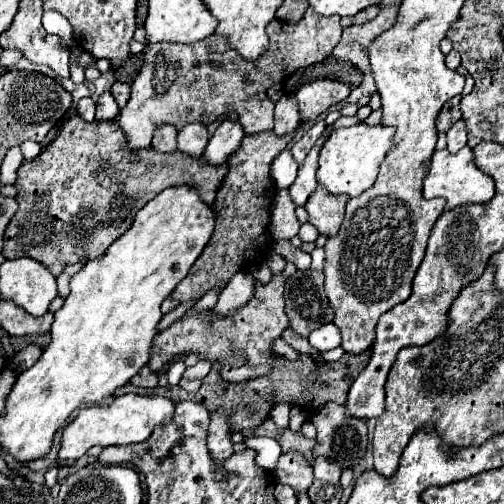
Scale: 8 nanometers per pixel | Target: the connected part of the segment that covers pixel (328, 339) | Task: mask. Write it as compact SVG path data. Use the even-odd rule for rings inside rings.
M323 324L321 328L317 328L315 332L309 334L309 344L315 346L319 352L325 352L325 350L337 348L341 344L341 334L335 324Z

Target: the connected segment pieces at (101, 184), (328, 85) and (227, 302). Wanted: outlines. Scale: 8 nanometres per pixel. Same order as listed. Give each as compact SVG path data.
M73 116L63 130L57 134L57 138L43 150L41 156L37 156L31 162L25 162L19 168L17 178L17 202L19 212L13 216L11 224L5 232L5 246L3 256L5 258L33 258L43 262L53 276L59 276L67 264L75 262L87 262L91 258L97 258L105 254L105 250L115 242L127 228L133 224L135 214L161 190L177 184L189 184L199 190L201 198L207 204L215 202L215 194L221 188L223 178L227 176L229 166L211 166L205 156L193 158L181 150L163 154L153 148L145 150L133 150L127 144L125 132L119 128L117 120L95 120L85 122L81 116Z
M321 78L321 80L315 80L315 82L303 84L295 94L297 100L299 100L301 120L303 122L315 120L329 106L343 102L349 96L349 92L351 92L349 84L345 84L341 80Z
M239 270L223 288L213 312L219 316L231 314L235 308L243 306L253 296L253 288L255 288L255 278L251 276L251 272Z

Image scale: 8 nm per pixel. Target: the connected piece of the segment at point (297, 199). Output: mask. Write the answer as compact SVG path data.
M327 126L327 130L325 130L325 134L321 134L321 138L315 142L315 146L311 148L311 152L307 154L307 158L303 160L303 164L299 166L299 176L297 176L297 180L291 184L291 188L289 188L289 196L291 196L291 200L297 206L304 206L307 202L307 198L309 198L309 194L315 190L315 184L317 184L317 178L315 178L315 172L317 172L318 168L318 157L319 150L321 150L321 146L325 144L325 140L329 138L329 134L331 134L331 126Z

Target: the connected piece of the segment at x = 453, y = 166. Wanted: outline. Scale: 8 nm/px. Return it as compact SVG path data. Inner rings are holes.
M469 146L461 148L457 154L451 154L447 150L435 150L429 162L429 170L423 178L423 196L427 200L431 198L445 198L447 200L447 210L461 206L461 204L485 204L491 200L495 194L495 184L493 178L481 172L475 166L475 156Z

